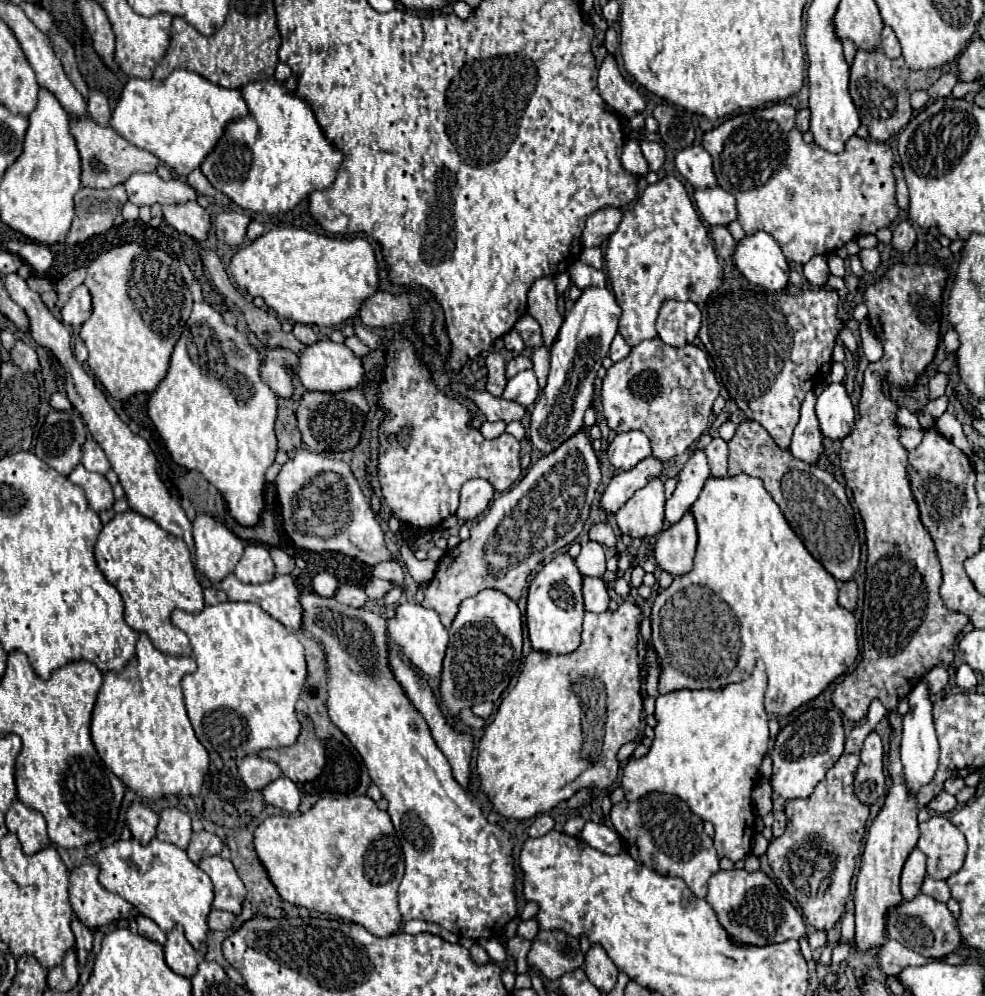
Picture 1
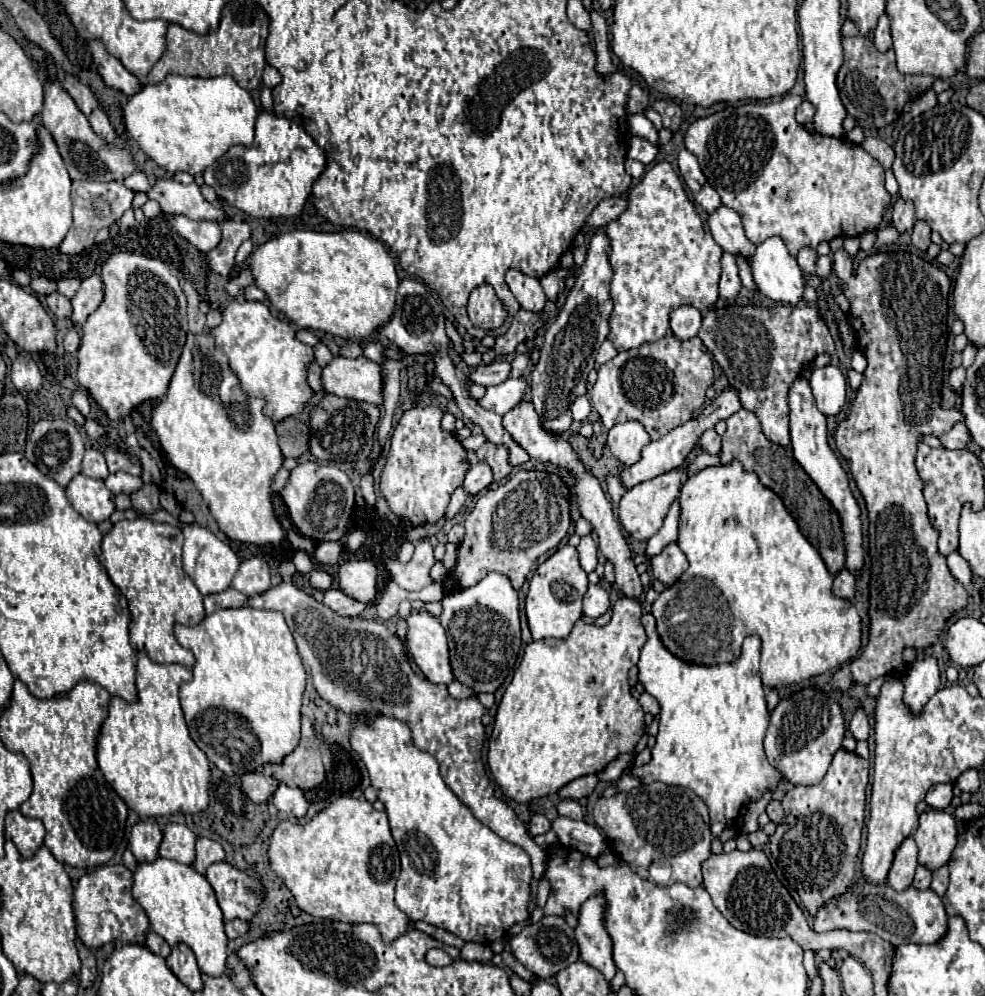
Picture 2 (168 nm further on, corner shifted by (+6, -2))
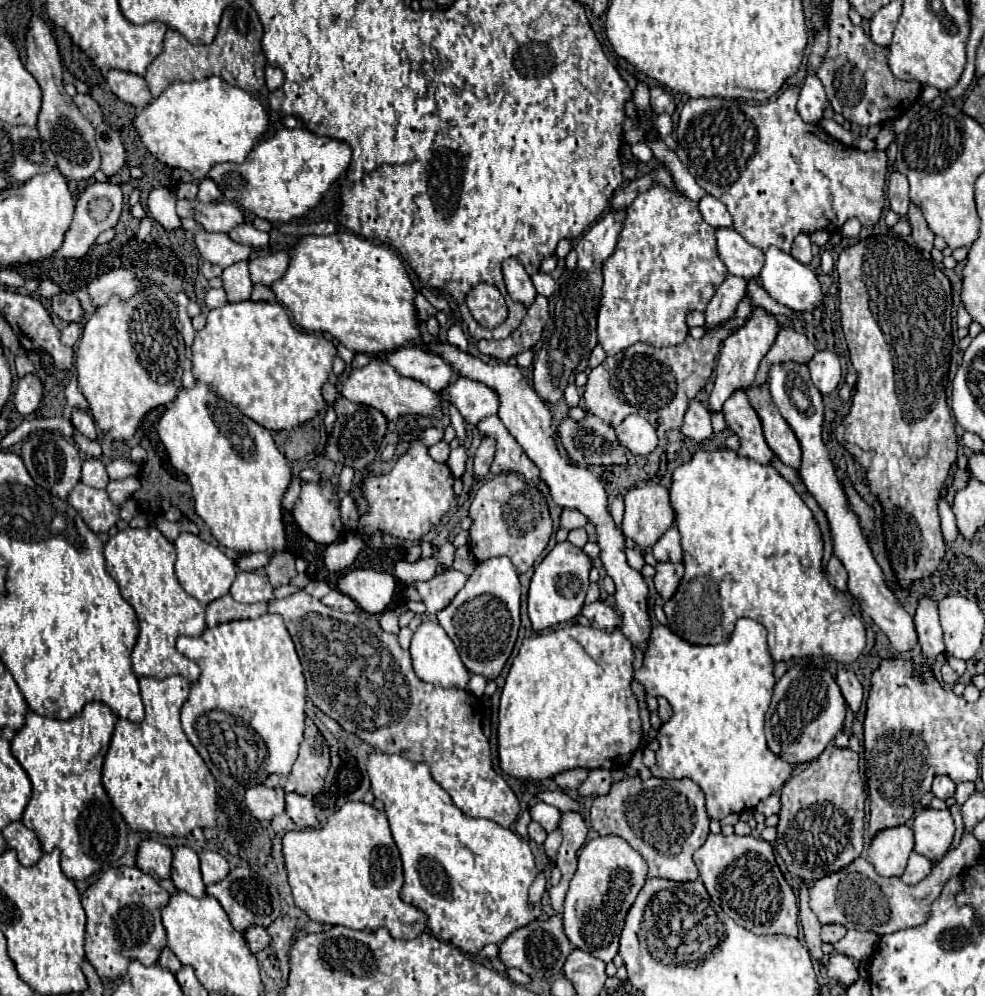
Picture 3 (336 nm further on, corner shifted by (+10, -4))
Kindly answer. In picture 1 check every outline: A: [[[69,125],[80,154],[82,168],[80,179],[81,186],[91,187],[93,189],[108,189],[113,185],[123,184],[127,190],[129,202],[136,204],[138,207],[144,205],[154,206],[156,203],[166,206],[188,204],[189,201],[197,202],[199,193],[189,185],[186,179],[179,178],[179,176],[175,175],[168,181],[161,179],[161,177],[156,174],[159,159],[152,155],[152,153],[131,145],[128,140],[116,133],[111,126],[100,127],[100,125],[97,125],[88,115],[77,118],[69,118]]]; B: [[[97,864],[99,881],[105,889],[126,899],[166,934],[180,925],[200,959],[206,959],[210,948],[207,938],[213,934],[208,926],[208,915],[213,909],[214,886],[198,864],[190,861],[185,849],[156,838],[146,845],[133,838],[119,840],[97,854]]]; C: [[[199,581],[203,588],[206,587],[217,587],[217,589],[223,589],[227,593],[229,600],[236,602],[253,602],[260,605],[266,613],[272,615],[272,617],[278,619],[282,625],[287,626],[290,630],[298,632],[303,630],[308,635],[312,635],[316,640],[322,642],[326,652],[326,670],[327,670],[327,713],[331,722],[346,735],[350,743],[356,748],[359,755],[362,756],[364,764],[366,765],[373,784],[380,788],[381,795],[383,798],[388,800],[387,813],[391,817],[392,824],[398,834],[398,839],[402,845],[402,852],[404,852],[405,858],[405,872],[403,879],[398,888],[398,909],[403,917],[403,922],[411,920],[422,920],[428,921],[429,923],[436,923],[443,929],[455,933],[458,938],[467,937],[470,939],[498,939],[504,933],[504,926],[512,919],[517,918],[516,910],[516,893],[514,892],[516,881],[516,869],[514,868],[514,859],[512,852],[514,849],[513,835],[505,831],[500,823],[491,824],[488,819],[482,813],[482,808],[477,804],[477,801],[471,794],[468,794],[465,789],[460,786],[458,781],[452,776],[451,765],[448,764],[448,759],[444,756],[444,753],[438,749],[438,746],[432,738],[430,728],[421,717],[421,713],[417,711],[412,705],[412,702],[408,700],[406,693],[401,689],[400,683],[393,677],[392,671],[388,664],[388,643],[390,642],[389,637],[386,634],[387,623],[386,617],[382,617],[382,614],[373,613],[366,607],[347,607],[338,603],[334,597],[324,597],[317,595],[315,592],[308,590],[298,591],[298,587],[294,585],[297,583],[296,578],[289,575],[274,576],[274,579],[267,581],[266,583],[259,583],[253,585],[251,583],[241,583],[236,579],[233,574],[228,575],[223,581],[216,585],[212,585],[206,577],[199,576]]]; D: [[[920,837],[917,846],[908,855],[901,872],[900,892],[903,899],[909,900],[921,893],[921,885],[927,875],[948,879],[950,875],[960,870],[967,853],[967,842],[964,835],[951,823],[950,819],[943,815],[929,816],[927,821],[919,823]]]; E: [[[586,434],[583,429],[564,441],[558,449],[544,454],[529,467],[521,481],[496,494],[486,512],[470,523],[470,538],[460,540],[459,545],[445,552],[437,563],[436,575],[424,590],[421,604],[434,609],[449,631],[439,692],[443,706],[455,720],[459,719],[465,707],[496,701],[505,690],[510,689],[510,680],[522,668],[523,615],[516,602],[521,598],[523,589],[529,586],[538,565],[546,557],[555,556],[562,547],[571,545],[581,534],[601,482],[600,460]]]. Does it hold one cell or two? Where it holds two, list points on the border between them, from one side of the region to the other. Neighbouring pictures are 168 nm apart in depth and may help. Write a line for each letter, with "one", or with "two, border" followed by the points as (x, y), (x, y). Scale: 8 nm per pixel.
A: two, border (155, 172), (135, 172), (122, 183)
B: one
C: two, border (302, 591), (298, 599), (303, 609), (303, 629)
D: two, border (917, 846), (926, 858), (927, 874)
E: two, border (515, 602), (505, 592), (497, 588), (486, 587), (480, 589), (459, 603), (449, 628)

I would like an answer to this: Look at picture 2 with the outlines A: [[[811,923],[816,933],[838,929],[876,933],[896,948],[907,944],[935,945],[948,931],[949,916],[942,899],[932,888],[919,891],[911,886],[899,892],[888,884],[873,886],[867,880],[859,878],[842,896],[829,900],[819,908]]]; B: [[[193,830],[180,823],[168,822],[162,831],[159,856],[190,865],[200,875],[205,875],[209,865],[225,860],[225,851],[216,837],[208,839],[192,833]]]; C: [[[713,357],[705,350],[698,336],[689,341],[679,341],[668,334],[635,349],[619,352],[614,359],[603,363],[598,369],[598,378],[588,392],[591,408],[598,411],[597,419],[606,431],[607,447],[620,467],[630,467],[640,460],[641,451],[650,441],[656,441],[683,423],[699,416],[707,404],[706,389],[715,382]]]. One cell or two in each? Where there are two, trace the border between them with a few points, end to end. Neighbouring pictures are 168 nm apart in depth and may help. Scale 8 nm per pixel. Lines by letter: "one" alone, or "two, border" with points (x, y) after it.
A: one
B: two, border (198, 834), (194, 843), (194, 857), (191, 866)
C: two, border (606, 431), (614, 424), (626, 420), (636, 420), (644, 428), (650, 440)

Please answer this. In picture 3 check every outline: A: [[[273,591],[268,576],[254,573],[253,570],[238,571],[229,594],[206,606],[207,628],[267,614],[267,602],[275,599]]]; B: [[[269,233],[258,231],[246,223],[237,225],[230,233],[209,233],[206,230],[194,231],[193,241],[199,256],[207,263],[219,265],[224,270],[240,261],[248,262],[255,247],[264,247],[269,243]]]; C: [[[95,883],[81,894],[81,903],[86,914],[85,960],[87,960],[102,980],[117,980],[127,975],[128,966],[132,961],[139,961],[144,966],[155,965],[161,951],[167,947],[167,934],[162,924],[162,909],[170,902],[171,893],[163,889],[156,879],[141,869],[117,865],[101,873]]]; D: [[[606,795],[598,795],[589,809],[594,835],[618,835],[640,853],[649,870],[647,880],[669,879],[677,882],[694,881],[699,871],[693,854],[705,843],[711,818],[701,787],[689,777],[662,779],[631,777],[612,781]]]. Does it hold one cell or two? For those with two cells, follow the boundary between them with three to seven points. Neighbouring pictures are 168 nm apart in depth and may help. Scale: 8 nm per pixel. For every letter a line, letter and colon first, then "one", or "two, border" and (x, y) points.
A: two, border (229, 593), (236, 600), (243, 603), (266, 602)
B: two, border (228, 234), (236, 242), (254, 247)
C: one
D: one

